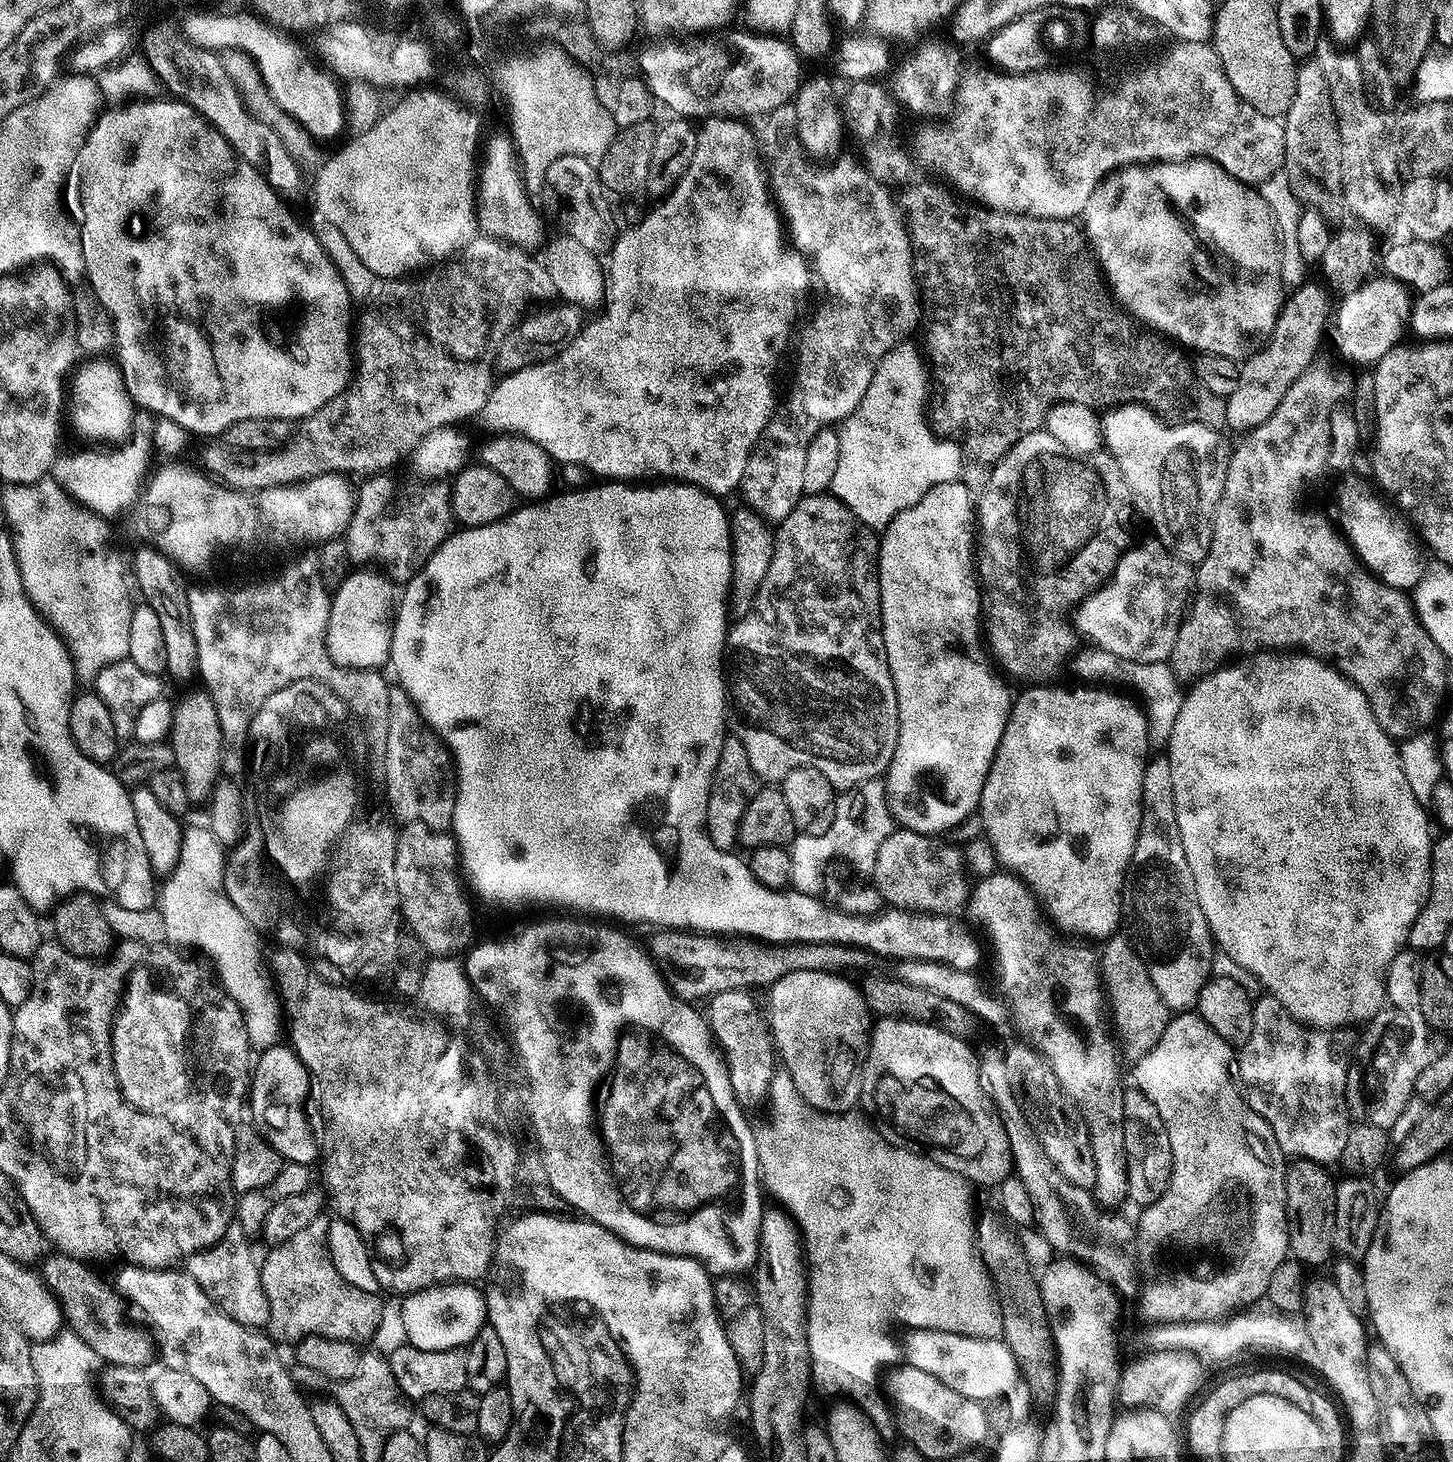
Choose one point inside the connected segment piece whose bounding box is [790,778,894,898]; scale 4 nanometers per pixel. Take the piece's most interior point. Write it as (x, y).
(862, 822)

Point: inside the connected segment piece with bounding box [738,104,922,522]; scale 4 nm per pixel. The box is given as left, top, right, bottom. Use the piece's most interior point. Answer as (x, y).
(846, 224)

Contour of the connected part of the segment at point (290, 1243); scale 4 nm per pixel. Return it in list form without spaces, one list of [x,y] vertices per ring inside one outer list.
[[[321,1214],[310,1226],[298,1230],[294,1238],[269,1247],[268,1257],[263,1257],[260,1277],[270,1306],[266,1332],[273,1341],[295,1342],[307,1336],[321,1336],[364,1346],[380,1328],[384,1316],[380,1296],[352,1286],[335,1269],[328,1254],[329,1223],[329,1217]]]

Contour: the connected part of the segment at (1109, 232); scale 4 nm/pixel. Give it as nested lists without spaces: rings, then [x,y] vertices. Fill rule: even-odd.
[[[1191,158],[1175,162],[1151,162],[1143,166],[1124,166],[1119,169],[1117,180],[1105,179],[1100,187],[1090,194],[1090,202],[1082,213],[1082,228],[1086,239],[1094,249],[1094,255],[1106,277],[1106,283],[1113,296],[1137,321],[1165,335],[1169,340],[1185,349],[1212,350],[1216,343],[1224,344],[1223,351],[1235,353],[1235,332],[1240,332],[1244,344],[1255,345],[1272,335],[1280,308],[1286,299],[1286,289],[1282,282],[1282,254],[1280,253],[1280,234],[1266,198],[1262,198],[1255,187],[1236,180],[1226,170],[1222,170],[1212,160]],[[1224,320],[1224,332],[1216,333],[1216,323]]]

